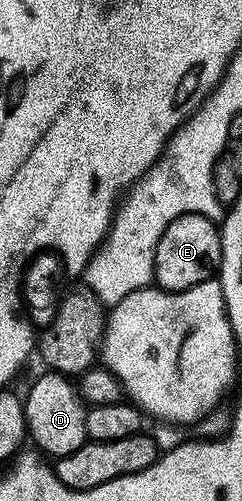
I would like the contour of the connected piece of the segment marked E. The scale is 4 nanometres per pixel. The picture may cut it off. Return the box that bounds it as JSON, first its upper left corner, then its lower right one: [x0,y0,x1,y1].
[154,214,222,292]

